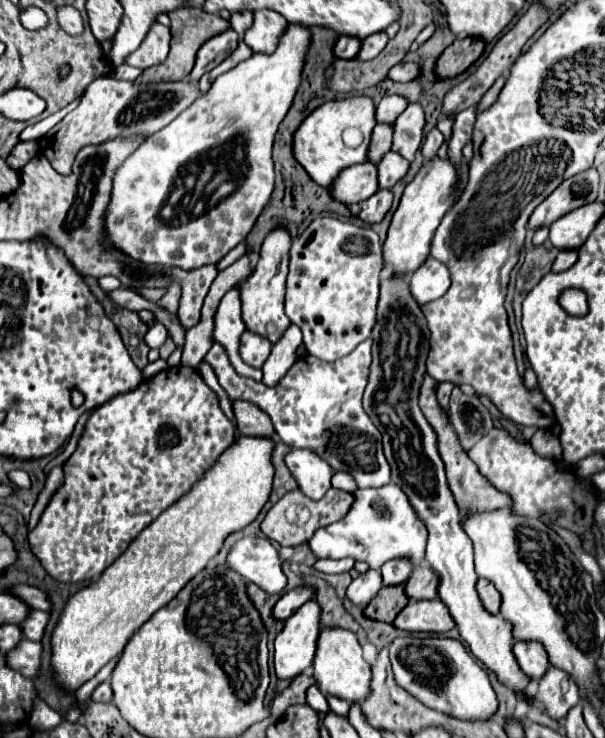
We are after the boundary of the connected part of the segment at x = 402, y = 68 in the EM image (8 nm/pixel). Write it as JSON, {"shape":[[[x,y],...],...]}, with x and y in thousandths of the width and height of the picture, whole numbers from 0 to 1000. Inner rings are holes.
{"shape":[[[666,83],[666,85],[656,85],[653,91],[646,91],[640,104],[646,110],[679,110],[689,102],[693,102],[693,88],[679,85],[679,83]]]}

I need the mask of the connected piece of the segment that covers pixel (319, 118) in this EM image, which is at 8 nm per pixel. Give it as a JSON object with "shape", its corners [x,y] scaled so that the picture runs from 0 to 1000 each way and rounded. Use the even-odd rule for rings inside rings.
{"shape":[[[574,131],[574,134],[560,134],[560,137],[537,137],[488,178],[484,213],[524,251],[544,253],[547,245],[557,240],[557,234],[567,226],[607,218],[607,213],[603,213],[607,194],[610,194],[610,186],[613,186],[620,167],[623,167],[620,164],[620,140],[610,131]],[[574,172],[587,172],[597,180],[603,180],[600,194],[587,202],[577,202],[567,196],[564,180]]]}

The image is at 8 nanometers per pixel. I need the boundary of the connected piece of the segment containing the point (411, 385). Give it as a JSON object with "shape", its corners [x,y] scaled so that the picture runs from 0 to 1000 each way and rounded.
{"shape":[[[646,370],[633,375],[623,411],[623,438],[613,449],[617,492],[610,522],[600,533],[600,554],[630,584],[633,614],[646,630],[646,652],[669,665],[689,701],[709,720],[702,760],[726,779],[726,812],[739,820],[762,866],[788,893],[821,912],[831,928],[871,939],[874,920],[858,907],[845,882],[845,850],[838,850],[828,836],[815,836],[798,828],[798,820],[792,817],[792,806],[785,801],[788,779],[782,771],[782,736],[765,720],[759,687],[739,657],[736,630],[722,614],[722,589],[689,546],[709,481],[709,454],[706,432],[676,392],[676,373]]]}

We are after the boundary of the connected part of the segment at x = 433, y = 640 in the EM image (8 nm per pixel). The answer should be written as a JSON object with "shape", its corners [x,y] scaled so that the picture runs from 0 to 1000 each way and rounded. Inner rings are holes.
{"shape":[[[656,863],[643,874],[643,893],[656,928],[693,947],[702,958],[745,969],[759,977],[808,977],[821,966],[825,953],[805,909],[788,901],[762,869],[722,863]]]}

